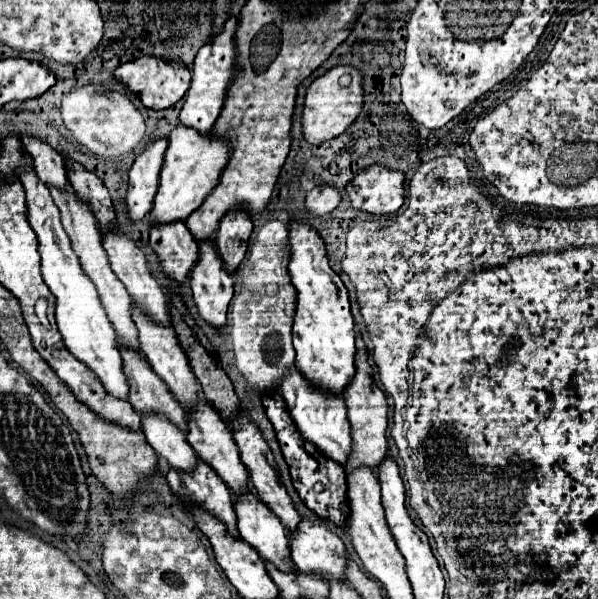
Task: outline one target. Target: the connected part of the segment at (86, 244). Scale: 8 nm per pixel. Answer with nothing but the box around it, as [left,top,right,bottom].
[51,187,141,355]

